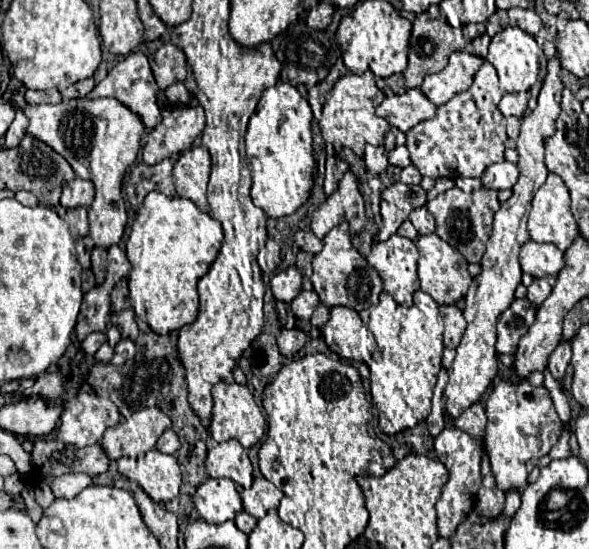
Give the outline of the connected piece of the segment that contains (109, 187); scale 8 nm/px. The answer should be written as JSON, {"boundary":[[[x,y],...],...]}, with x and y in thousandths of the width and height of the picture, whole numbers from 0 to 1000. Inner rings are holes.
{"boundary":[[[114,180],[97,191],[46,191],[42,209],[49,213],[49,246],[70,253],[97,279],[104,279],[131,322],[148,326],[161,337],[161,362],[151,377],[151,428],[138,439],[131,468],[141,490],[154,486],[154,457],[161,450],[185,454],[209,432],[216,410],[212,366],[205,355],[205,333],[219,301],[233,290],[233,264],[246,242],[243,220],[233,206],[212,195],[205,184],[182,180]]]}

